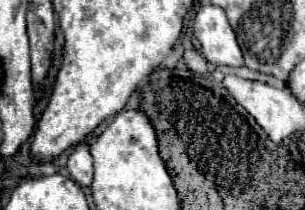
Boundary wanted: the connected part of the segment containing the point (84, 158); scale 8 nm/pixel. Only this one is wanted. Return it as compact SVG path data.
M82 142L74 148L74 152L68 158L68 172L72 176L74 182L78 182L80 186L90 186L92 178L94 178L94 170L92 170L92 156L88 152L88 146Z

